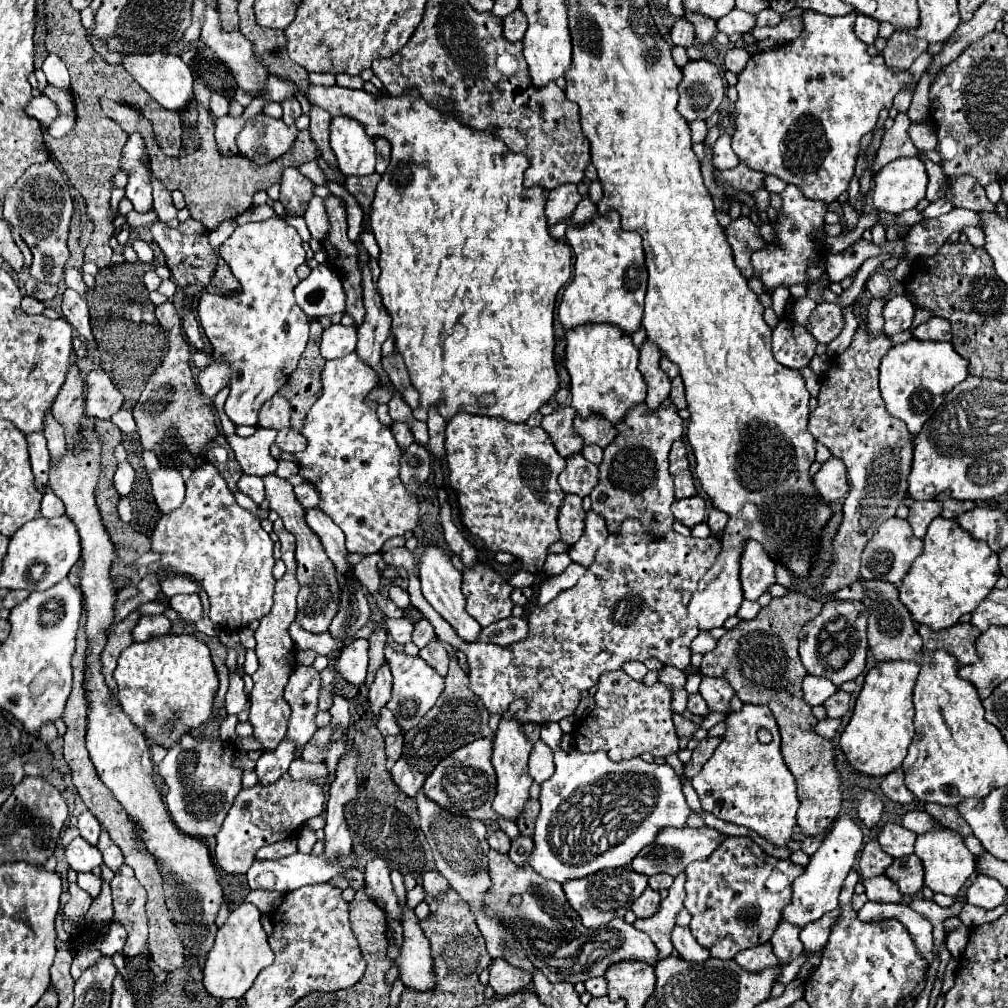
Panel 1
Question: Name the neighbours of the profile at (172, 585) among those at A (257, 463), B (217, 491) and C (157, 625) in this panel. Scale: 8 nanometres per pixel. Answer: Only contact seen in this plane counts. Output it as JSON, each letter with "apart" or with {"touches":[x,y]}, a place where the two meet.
{"A":"apart","B":{"touches":[200,586]},"C":"apart"}

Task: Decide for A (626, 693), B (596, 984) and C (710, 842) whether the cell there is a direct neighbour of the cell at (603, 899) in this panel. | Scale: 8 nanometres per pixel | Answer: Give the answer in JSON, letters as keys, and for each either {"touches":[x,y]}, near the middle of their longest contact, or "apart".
{"A":"apart","B":"apart","C":{"touches":[638,872]}}

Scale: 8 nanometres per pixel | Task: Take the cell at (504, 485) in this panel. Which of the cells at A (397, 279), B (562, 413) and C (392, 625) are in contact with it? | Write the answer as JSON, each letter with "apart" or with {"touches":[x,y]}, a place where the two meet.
{"A":{"touches":[486,416]},"B":{"touches":[552,441]},"C":"apart"}

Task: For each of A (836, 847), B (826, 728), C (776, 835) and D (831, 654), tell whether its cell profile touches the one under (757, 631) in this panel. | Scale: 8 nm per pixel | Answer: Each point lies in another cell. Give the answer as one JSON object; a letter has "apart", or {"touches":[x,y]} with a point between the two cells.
{"A":{"touches":[835,820]},"B":{"touches":[819,734]},"C":{"touches":[781,754]},"D":{"touches":[798,640]}}

